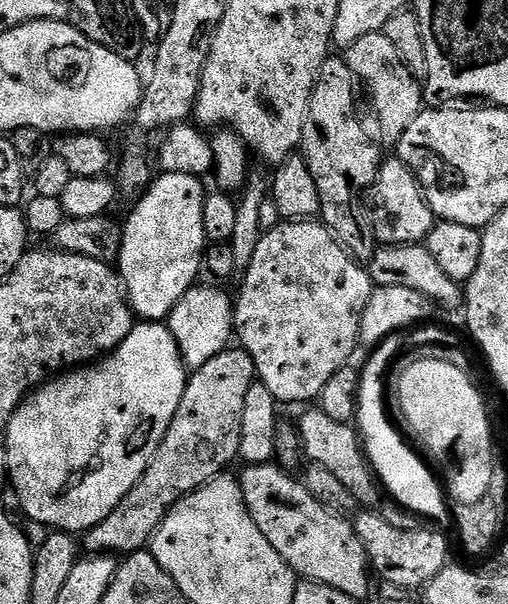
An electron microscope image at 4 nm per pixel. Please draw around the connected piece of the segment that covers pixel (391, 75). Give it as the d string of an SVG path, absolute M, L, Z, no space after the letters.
M385 32L359 38L355 46L344 49L343 59L349 64L354 77L362 85L365 83L373 95L373 108L377 111L377 124L381 127L380 139L386 145L397 145L399 138L403 138L403 130L407 130L407 126L411 126L411 122L415 122L417 115L423 111L422 81L405 65L399 50L395 50Z

